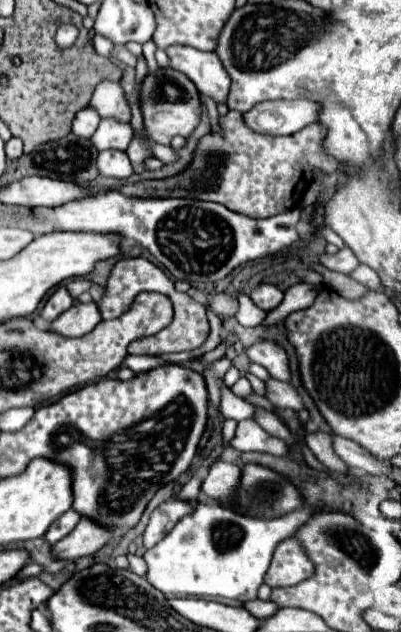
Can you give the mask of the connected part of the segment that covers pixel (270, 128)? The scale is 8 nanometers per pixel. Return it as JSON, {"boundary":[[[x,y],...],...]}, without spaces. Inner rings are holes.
{"boundary":[[[299,98],[299,100],[263,102],[243,116],[247,126],[251,126],[251,130],[255,132],[271,136],[287,136],[317,122],[319,112],[321,106],[317,102]]]}

